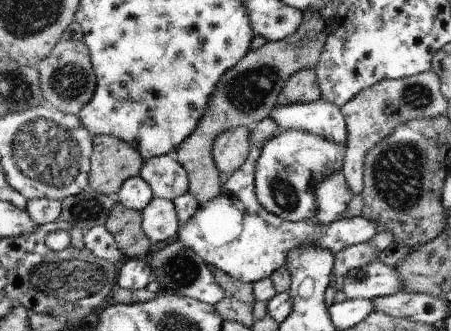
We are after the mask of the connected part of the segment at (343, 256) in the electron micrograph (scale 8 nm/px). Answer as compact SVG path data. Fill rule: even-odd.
M373 240L350 245L350 247L334 254L334 267L330 273L330 283L336 282L335 287L338 288L338 284L343 283L348 271L366 267L366 265L378 260L381 252L376 250Z

